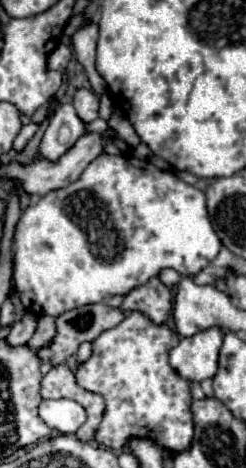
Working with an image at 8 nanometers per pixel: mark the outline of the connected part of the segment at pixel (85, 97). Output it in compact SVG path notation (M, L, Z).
M85 88L77 90L77 94L75 94L75 98L73 98L73 106L75 106L75 110L77 110L77 116L79 116L85 124L93 122L93 120L99 116L99 100L97 100L97 96L95 96L93 92L89 92L89 90L85 90Z

